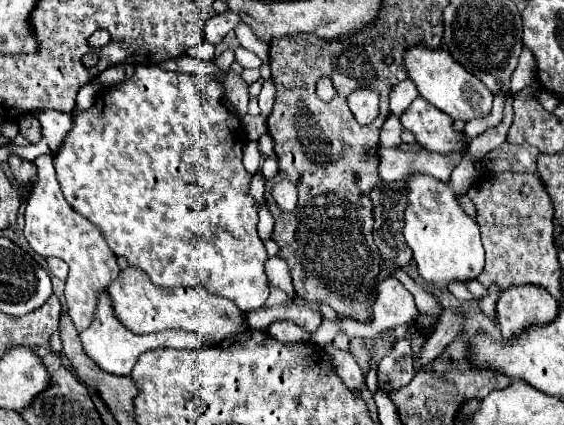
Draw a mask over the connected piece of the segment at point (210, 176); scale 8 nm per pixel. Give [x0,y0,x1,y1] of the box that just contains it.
[53,65,269,311]

